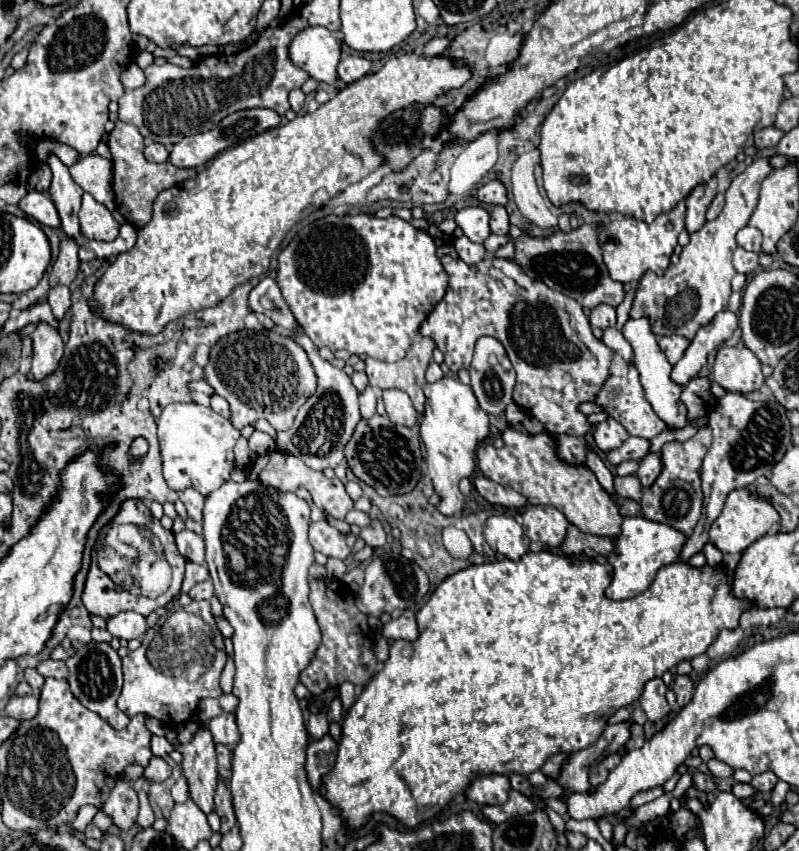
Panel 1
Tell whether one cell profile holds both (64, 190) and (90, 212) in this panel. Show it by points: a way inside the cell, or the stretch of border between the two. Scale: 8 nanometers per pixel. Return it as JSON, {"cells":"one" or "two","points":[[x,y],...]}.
{"cells":"two","points":[[83,238],[78,219],[78,213],[82,204],[82,195],[84,193]]}

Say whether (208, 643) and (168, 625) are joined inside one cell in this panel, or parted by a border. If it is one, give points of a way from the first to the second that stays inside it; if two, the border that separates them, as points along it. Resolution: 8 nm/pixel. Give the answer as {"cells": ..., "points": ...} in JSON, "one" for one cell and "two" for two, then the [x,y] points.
{"cells":"one","points":[[173,636]]}

